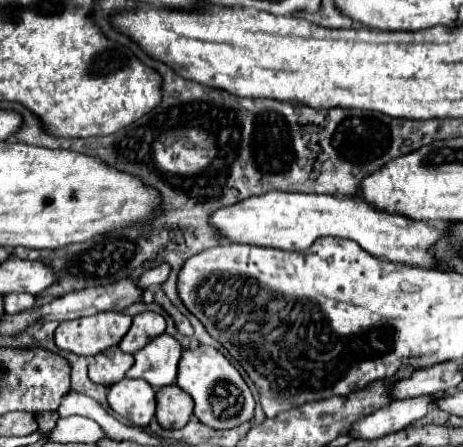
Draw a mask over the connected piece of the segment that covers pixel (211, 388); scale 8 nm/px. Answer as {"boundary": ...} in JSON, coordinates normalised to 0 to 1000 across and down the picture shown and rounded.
{"boundary":[[[430,770],[425,779],[395,783],[382,859],[421,895],[421,931],[451,957],[508,957],[546,935],[551,895],[538,864],[529,859],[525,841],[499,819],[499,810],[460,774]]]}

